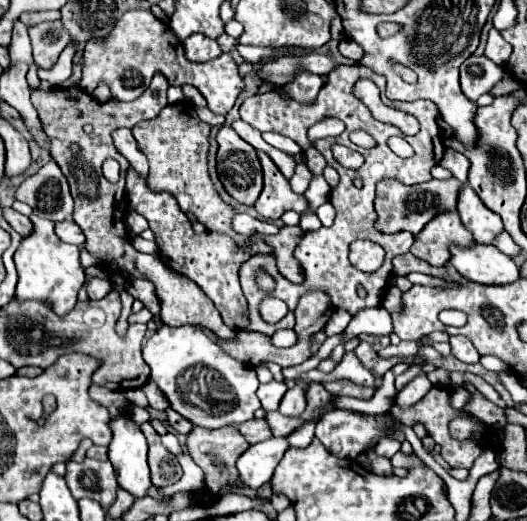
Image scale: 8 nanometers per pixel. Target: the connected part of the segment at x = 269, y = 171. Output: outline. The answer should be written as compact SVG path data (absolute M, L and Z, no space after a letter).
M257 151L259 159L261 159L261 167L263 167L263 191L255 203L255 209L259 215L283 215L285 211L297 211L303 213L309 209L309 201L305 199L305 195L297 195L293 193L289 181L281 175L281 171L277 169L277 165L271 161L269 155L265 155L263 151Z

